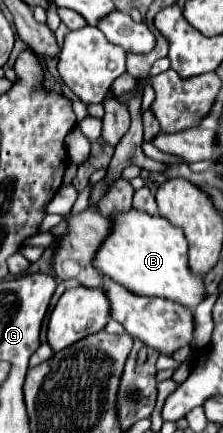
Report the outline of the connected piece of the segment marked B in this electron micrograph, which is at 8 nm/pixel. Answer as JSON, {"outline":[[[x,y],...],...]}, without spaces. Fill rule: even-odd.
{"outline":[[[135,209],[117,215],[113,225],[111,235],[105,239],[93,261],[99,271],[129,291],[135,291],[135,295],[163,295],[163,299],[183,303],[183,307],[191,309],[207,297],[205,279],[195,275],[187,263],[189,243],[179,227],[159,215],[147,215]]]}

